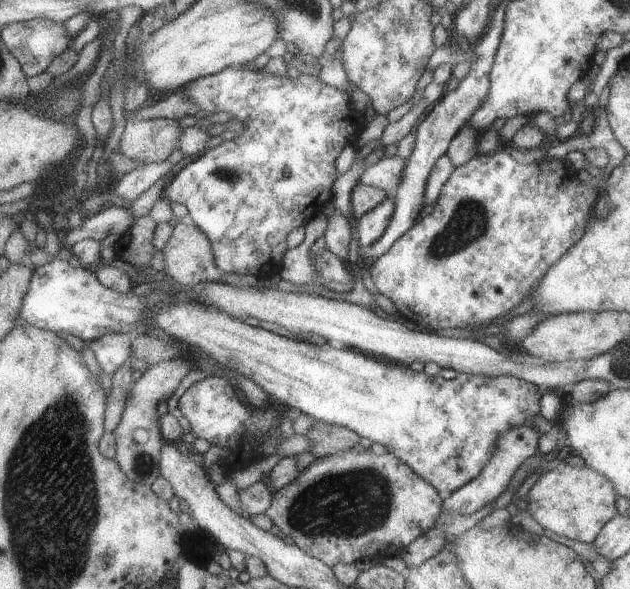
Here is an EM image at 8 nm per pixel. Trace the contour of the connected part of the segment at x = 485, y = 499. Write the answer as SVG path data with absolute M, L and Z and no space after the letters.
M514 426L510 430L499 434L498 444L495 444L495 451L486 463L486 467L469 483L451 492L449 497L442 501L442 509L458 513L460 516L468 516L483 506L491 504L500 493L506 490L509 480L520 463L536 453L539 436L540 434L536 431L536 428L529 426Z

